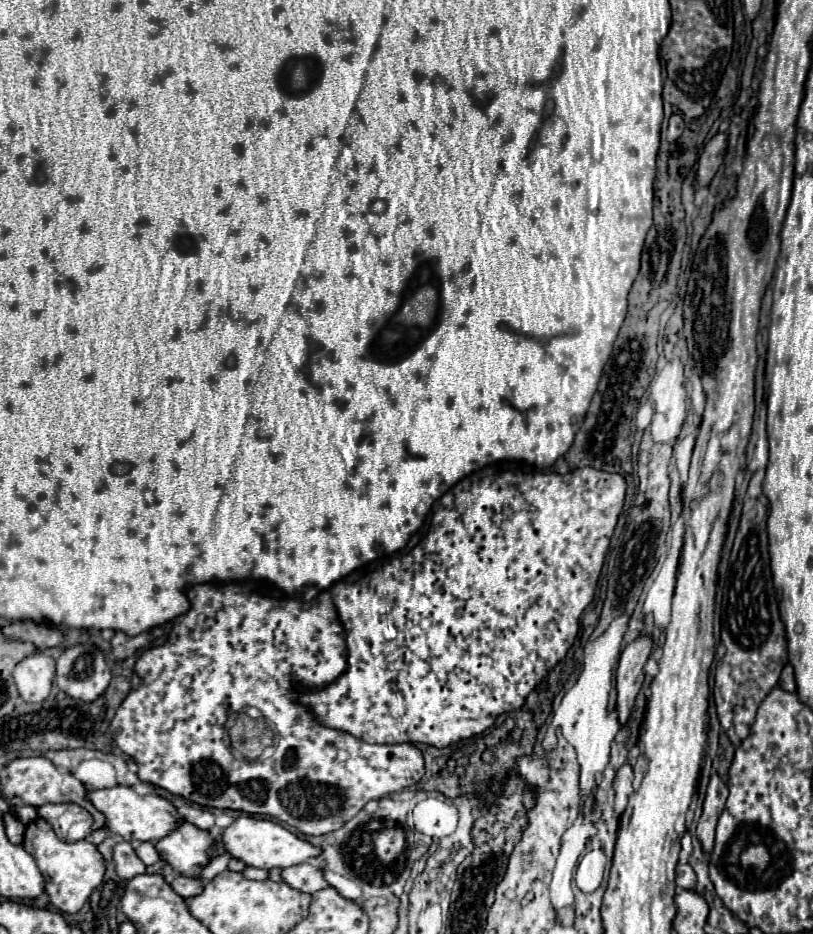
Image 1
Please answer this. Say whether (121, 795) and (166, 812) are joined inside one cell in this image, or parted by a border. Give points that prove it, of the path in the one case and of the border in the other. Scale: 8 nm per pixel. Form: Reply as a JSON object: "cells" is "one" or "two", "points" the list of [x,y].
{"cells":"one","points":[[145,812]]}

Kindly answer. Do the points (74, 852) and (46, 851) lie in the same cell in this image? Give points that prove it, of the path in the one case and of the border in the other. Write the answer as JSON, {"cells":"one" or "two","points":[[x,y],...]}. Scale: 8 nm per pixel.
{"cells":"one","points":[[68,848],[50,849]]}

